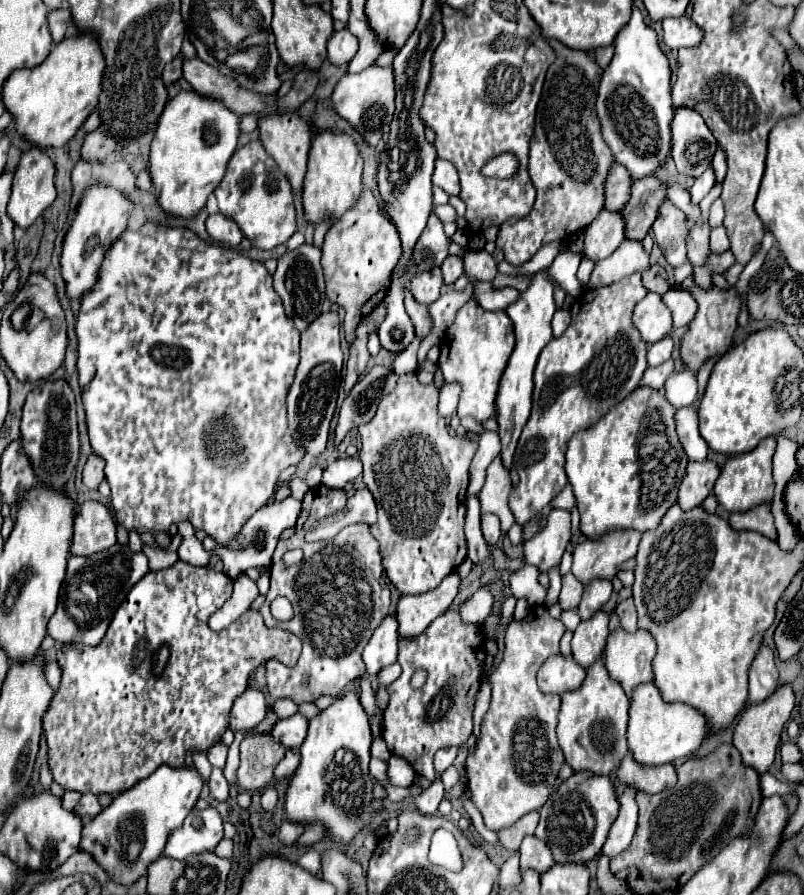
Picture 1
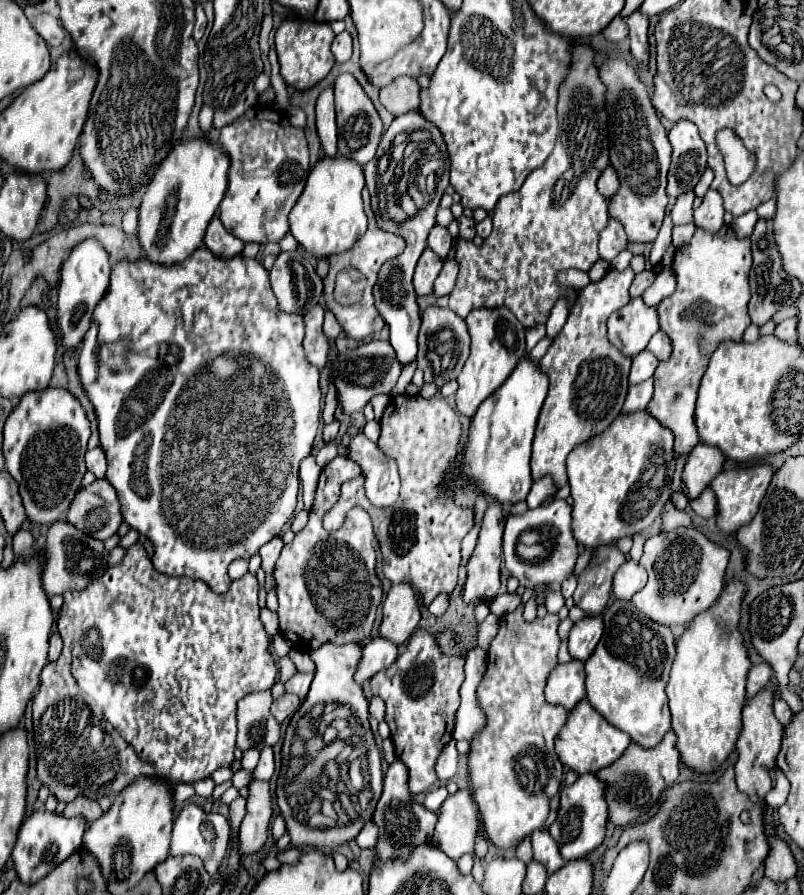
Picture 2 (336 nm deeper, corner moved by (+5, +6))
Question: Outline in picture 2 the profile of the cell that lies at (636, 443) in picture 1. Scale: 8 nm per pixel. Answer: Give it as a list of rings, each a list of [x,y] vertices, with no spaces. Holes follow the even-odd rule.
[[[637,410],[633,414],[619,414],[605,432],[573,448],[567,458],[567,476],[573,498],[573,536],[579,544],[589,548],[605,546],[617,542],[619,538],[633,536],[653,524],[653,520],[661,514],[665,502],[671,498],[677,464],[673,440],[673,432],[669,428],[649,416],[647,410]]]

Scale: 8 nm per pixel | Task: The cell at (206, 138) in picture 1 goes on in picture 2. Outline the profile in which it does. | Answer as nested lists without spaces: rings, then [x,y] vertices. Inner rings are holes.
[[[191,138],[179,140],[169,154],[163,158],[163,164],[153,174],[147,190],[143,194],[139,206],[139,242],[145,250],[145,256],[157,264],[179,264],[183,262],[193,250],[203,244],[203,234],[219,208],[219,202],[225,196],[227,188],[227,170],[229,170],[229,156],[221,150],[219,144],[213,144],[207,138]]]

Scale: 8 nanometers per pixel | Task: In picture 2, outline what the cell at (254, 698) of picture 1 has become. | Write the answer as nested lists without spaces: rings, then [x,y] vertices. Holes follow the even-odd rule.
[[[271,690],[247,694],[237,704],[237,748],[265,748],[279,740],[279,724],[271,716]]]

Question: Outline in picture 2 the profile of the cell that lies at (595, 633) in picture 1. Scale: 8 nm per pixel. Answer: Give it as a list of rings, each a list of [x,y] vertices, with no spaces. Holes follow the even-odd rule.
[[[585,616],[579,622],[575,622],[569,632],[571,656],[585,662],[593,654],[601,634],[603,634],[603,618],[601,616]]]

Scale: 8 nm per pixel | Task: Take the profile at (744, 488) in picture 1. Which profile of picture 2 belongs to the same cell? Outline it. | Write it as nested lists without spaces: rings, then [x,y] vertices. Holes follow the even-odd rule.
[[[757,464],[757,466],[749,466],[749,468],[741,468],[741,470],[723,470],[721,474],[717,474],[711,482],[711,488],[717,496],[717,524],[723,532],[735,532],[737,528],[741,528],[743,524],[747,524],[749,518],[755,516],[761,498],[765,496],[765,490],[771,482],[773,476],[773,466],[771,464]]]

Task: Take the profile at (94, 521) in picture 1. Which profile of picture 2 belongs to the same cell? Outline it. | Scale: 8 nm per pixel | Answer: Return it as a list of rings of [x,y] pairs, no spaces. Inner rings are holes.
[[[103,478],[81,488],[69,506],[67,522],[97,540],[111,538],[123,522],[113,486]]]

